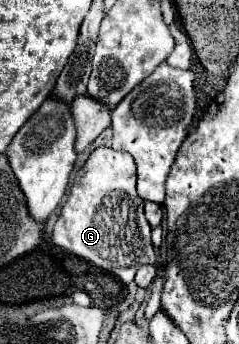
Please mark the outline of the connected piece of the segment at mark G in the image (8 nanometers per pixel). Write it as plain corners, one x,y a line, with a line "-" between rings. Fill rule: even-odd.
99,146
91,152
85,166
77,172
71,194
61,208
53,228
53,244
87,260
117,276
123,284
133,282
139,266
151,264
159,268
148,300
145,317
151,320
160,308
165,268
157,262
151,246
151,226
143,214
143,200
135,190
135,160
127,152
-
121,234
121,236
119,236

